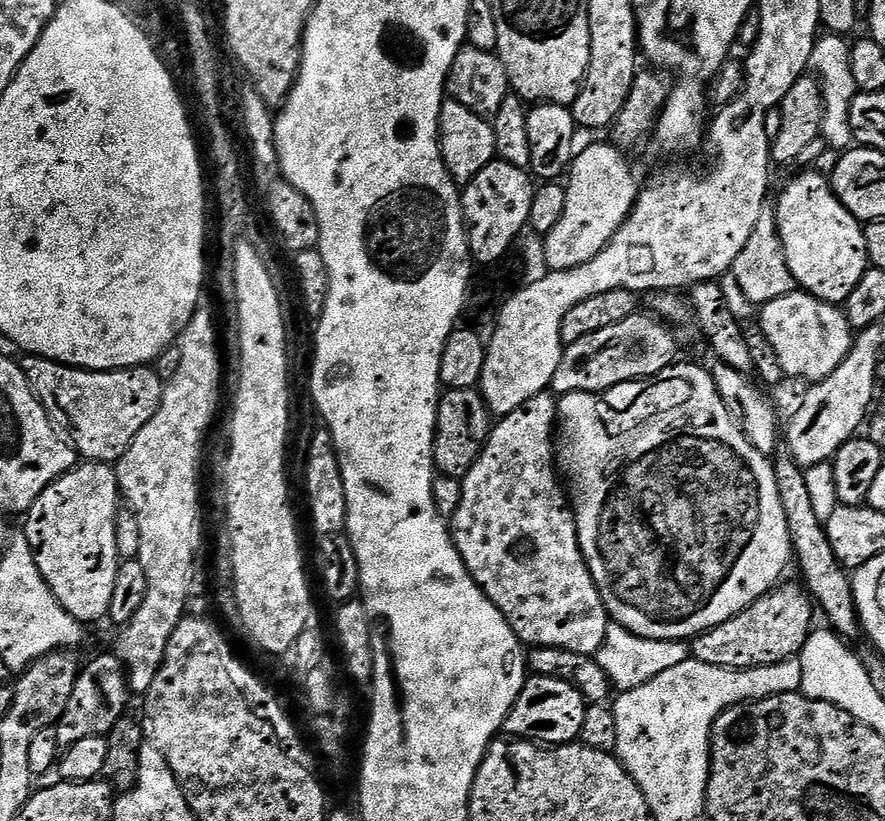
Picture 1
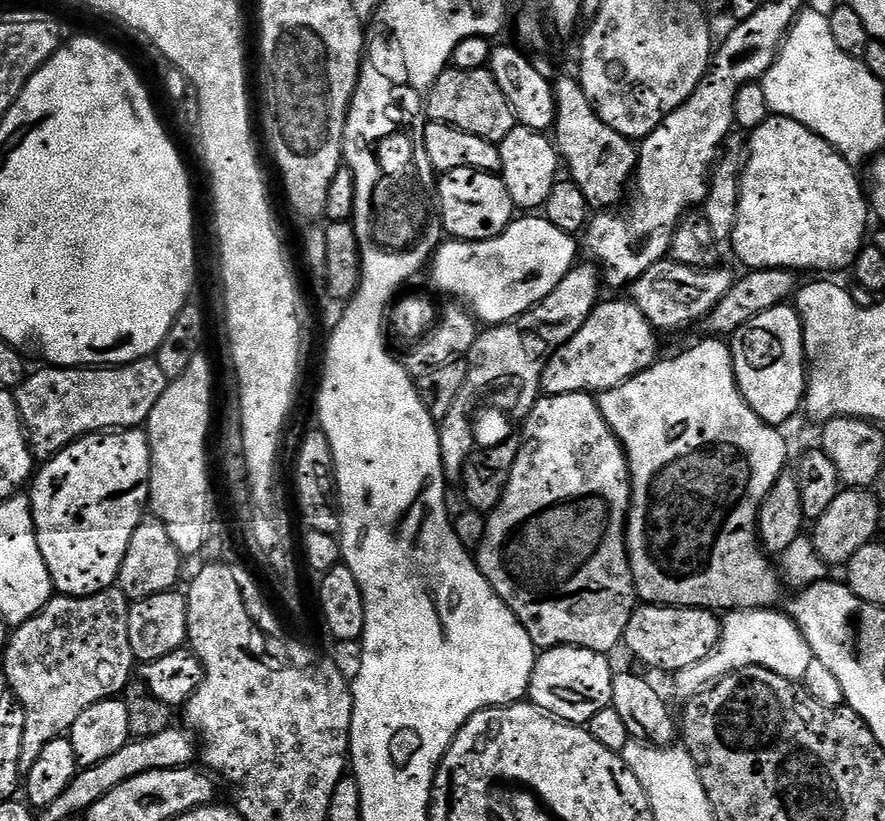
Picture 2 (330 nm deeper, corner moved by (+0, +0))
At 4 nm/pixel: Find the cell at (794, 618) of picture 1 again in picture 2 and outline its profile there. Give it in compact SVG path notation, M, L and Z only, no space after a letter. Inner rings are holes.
M641 603L630 614L630 622L626 622L622 644L638 663L656 672L675 674L686 670L686 666L696 666L716 649L721 627L721 617L710 608L671 608L665 604Z

